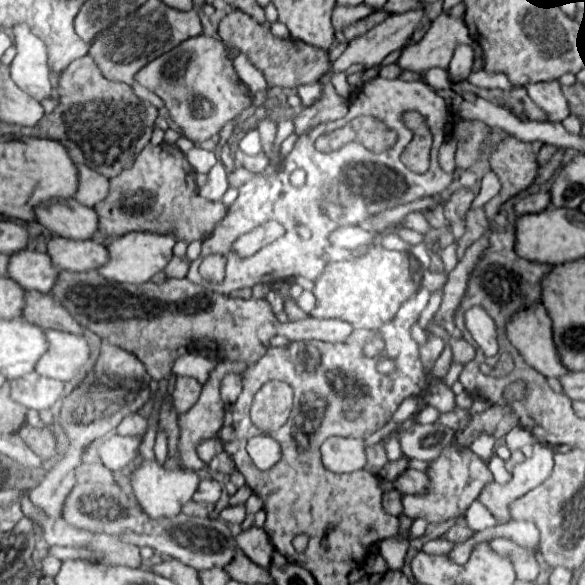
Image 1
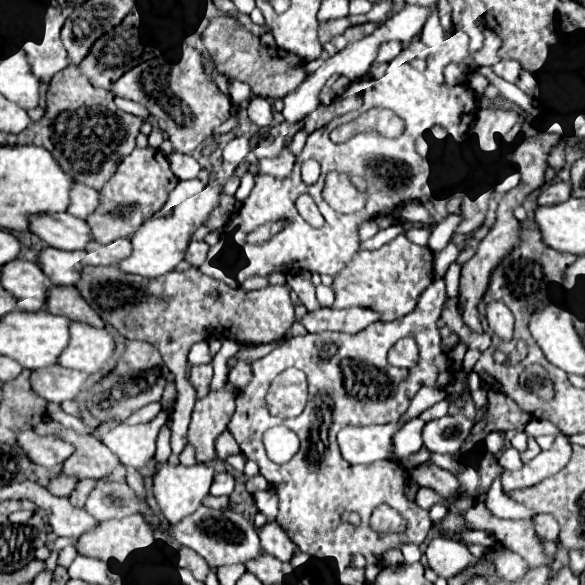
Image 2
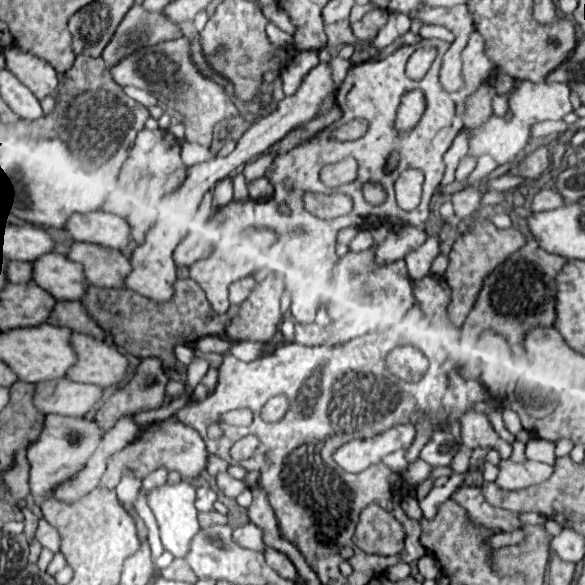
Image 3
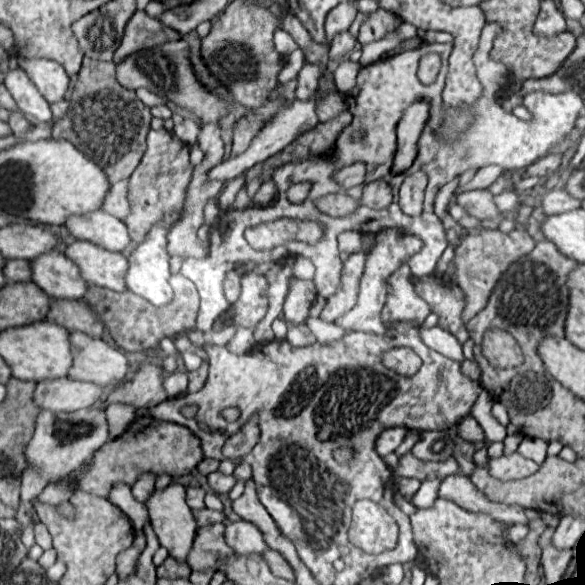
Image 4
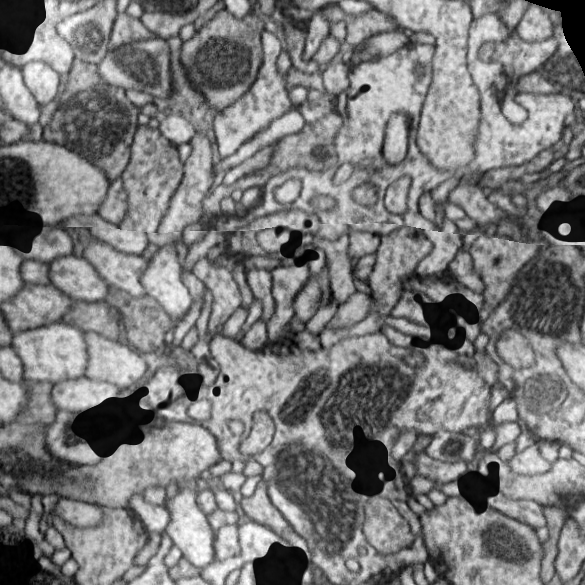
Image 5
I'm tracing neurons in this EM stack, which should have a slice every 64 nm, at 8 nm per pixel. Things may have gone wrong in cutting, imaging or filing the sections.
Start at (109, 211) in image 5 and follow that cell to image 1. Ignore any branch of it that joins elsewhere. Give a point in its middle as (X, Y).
(93, 188)

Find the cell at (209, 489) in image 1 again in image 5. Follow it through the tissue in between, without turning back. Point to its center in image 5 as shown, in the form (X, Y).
(206, 499)

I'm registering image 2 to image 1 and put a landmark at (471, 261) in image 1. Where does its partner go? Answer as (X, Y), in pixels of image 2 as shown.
(486, 252)

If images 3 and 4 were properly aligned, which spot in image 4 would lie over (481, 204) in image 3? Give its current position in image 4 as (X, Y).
(488, 207)

